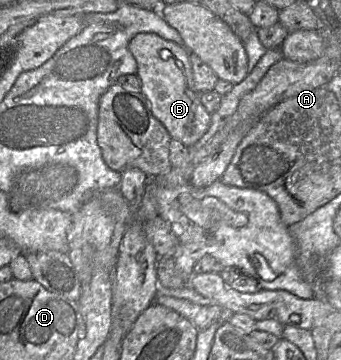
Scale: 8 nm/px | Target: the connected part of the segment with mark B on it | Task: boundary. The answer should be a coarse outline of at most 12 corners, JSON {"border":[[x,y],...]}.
{"border":[[147,32],[129,50],[140,91],[191,147],[211,113],[193,90],[189,51]]}

